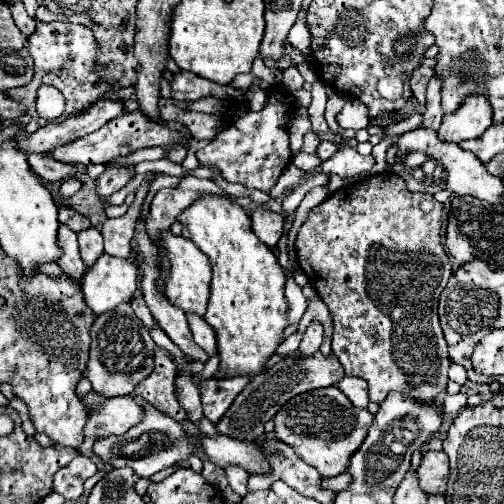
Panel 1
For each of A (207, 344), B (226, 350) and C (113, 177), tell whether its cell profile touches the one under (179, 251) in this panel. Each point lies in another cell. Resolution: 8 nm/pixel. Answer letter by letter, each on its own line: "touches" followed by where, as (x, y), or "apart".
A: touches (194, 312)
B: touches (208, 263)
C: apart

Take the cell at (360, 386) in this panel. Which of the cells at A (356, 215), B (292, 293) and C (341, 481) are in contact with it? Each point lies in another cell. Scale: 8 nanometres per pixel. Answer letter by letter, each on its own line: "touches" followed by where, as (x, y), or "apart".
A: touches (363, 380)
B: apart
C: apart

